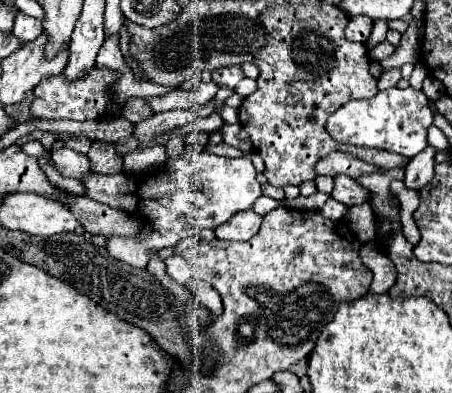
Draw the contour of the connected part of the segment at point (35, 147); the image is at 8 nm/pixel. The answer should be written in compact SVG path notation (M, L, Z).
M27 141L27 143L21 143L21 149L31 155L31 157L47 157L47 161L51 163L49 155L45 153L45 147L41 145L41 141Z

